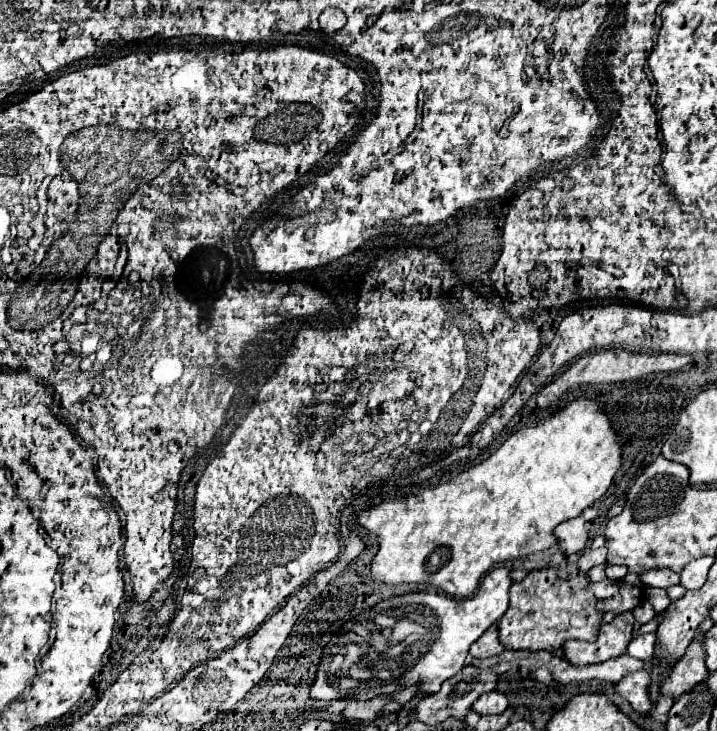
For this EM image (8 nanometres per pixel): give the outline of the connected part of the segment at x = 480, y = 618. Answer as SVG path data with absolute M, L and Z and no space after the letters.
M494 568L490 570L484 580L480 582L478 590L464 600L450 598L446 594L428 590L428 592L408 592L402 596L392 596L388 600L378 602L376 606L398 606L398 602L422 602L422 606L430 606L430 614L434 614L434 622L438 622L438 634L430 638L430 650L426 654L418 654L414 658L414 668L402 674L400 682L404 686L418 686L418 694L436 694L448 678L458 674L468 664L468 648L492 626L500 620L508 608L508 588L510 588L510 570L508 568Z

